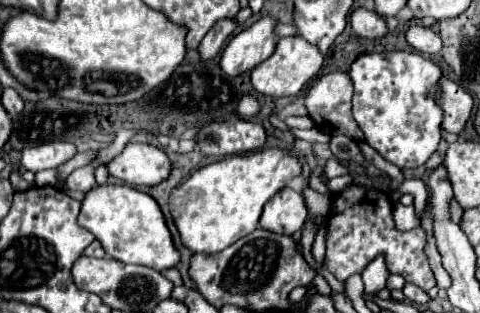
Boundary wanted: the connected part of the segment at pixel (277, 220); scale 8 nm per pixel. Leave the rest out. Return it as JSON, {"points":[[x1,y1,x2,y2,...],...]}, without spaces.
{"points":[[285,187,267,201,259,225,279,235,293,235,303,229,307,215,309,211,303,195,291,187]]}

